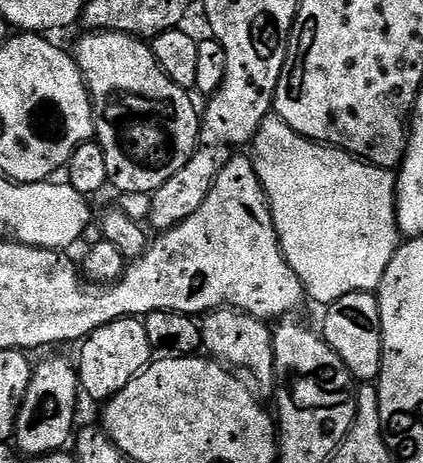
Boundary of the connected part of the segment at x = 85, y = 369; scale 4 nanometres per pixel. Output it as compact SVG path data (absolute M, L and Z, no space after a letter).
M141 317L121 318L104 328L96 328L81 343L76 369L78 384L83 395L95 398L99 404L105 403L127 386L138 374L141 374L152 361L152 351L145 321Z

